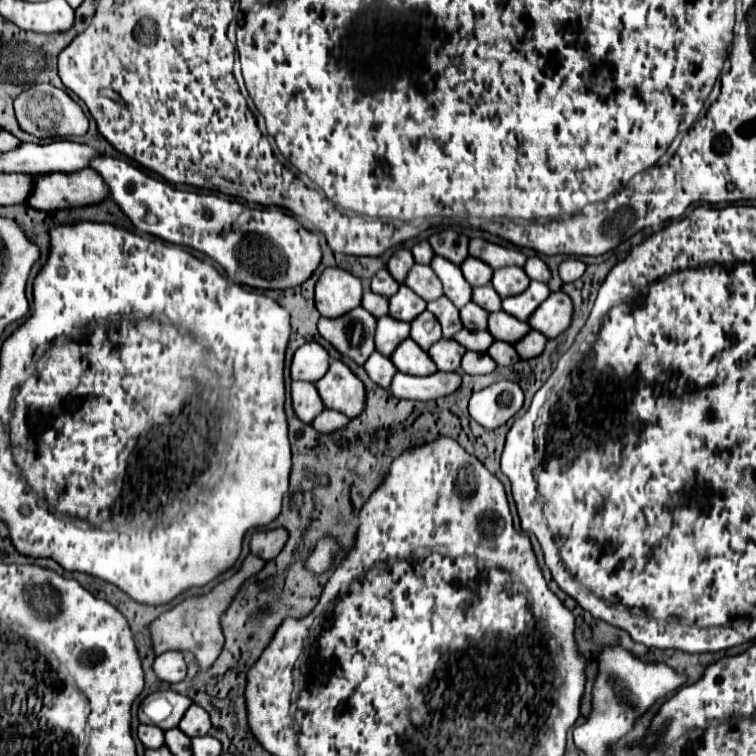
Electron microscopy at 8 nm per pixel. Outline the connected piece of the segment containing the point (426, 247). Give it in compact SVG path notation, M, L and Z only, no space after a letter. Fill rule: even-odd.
M425 239L419 241L419 243L415 243L413 249L411 249L411 253L413 253L413 257L415 257L417 263L425 263L425 265L429 265L429 261L433 257L433 249L431 249L429 241L425 241Z

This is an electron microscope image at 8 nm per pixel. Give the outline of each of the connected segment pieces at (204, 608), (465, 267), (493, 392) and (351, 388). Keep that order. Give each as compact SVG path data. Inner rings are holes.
M249 553L245 557L241 569L233 577L217 583L209 593L205 593L205 595L191 595L185 601L181 601L179 605L175 605L173 609L161 613L161 617L157 617L153 621L153 625L149 625L151 645L153 645L155 655L157 653L165 653L165 651L181 651L181 653L191 651L195 655L195 659L199 661L201 671L207 669L205 665L211 667L215 663L215 659L219 657L221 647L223 647L223 631L221 631L221 625L219 625L221 613L229 607L229 603L231 603L233 595L237 593L239 585L247 577L255 575L257 571L261 571L263 565L265 565L265 561L261 561L257 555L251 555Z
M467 257L461 265L461 271L465 275L465 279L473 285L473 287L479 287L479 285L487 285L491 281L491 275L493 275L493 269L489 265L485 265L481 259L477 257Z
M497 381L469 399L469 415L485 429L505 425L523 405L523 391L515 381Z
M331 361L327 373L315 383L315 387L325 407L341 411L347 417L355 417L363 411L365 387L343 361Z

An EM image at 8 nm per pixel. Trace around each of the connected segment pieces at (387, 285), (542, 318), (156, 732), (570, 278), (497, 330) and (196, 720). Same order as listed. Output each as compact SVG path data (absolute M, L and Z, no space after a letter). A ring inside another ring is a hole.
M385 267L379 269L371 279L371 291L383 297L391 297L393 293L397 293L397 289L399 289L399 283L391 277L391 273Z
M557 291L557 293L551 293L535 309L535 313L529 317L527 323L533 329L541 331L547 339L553 339L569 327L571 315L573 315L573 303L571 303L569 295L563 291Z
M139 725L137 737L147 749L157 749L157 747L161 747L165 743L163 731L159 727L155 727L155 725Z
M565 259L559 265L559 277L563 283L573 283L575 279L579 279L585 273L585 263L579 259Z
M497 311L497 313L489 313L487 329L495 339L513 343L513 341L519 341L531 327L505 311Z
M191 705L191 709L185 711L185 715L183 715L181 723L179 723L179 729L189 737L205 735L211 729L211 721L209 721L207 711L203 707L199 707L199 705Z

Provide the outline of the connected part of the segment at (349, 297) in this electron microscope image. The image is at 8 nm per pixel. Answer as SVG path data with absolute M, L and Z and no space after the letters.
M327 267L315 283L315 307L323 317L337 317L361 305L363 281L339 267Z

